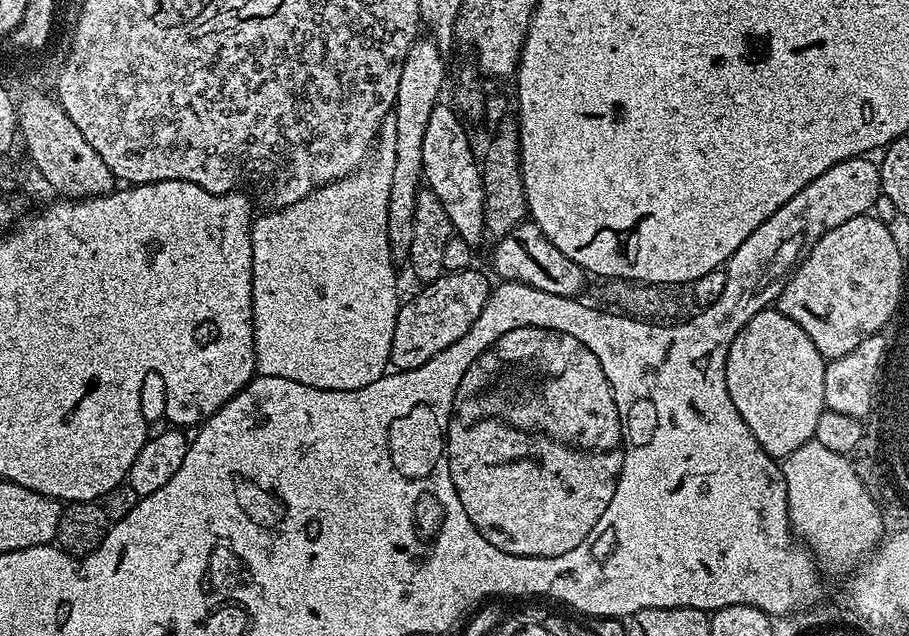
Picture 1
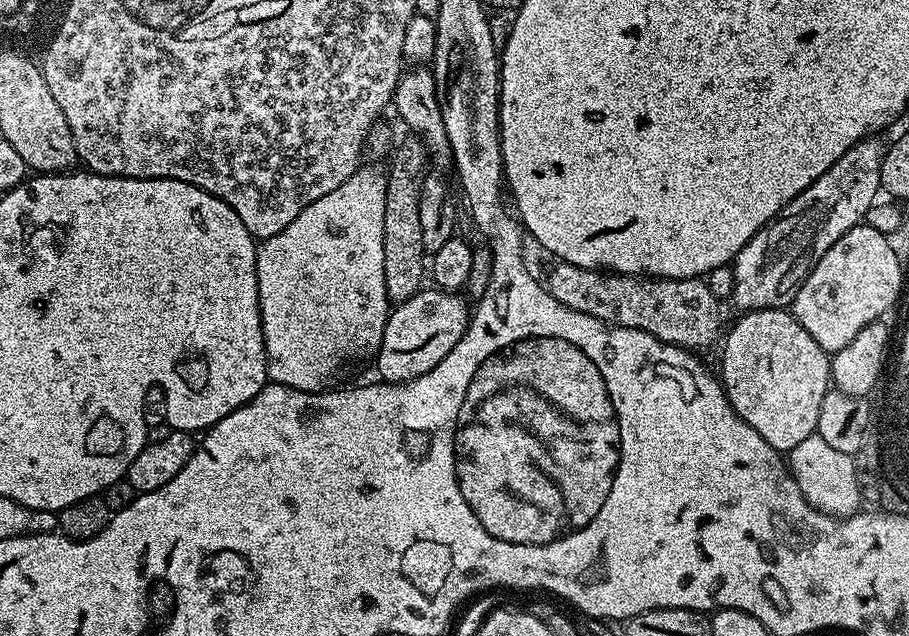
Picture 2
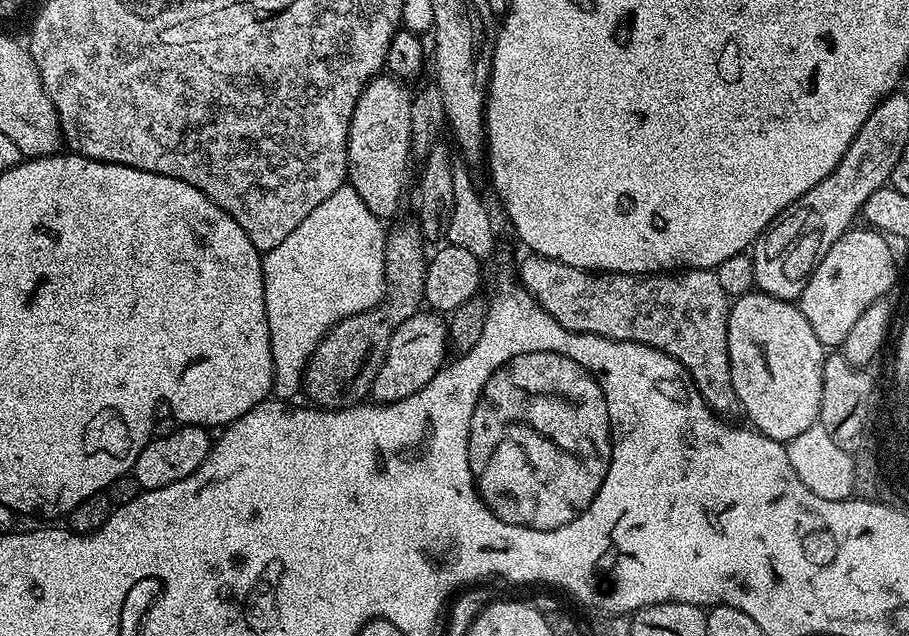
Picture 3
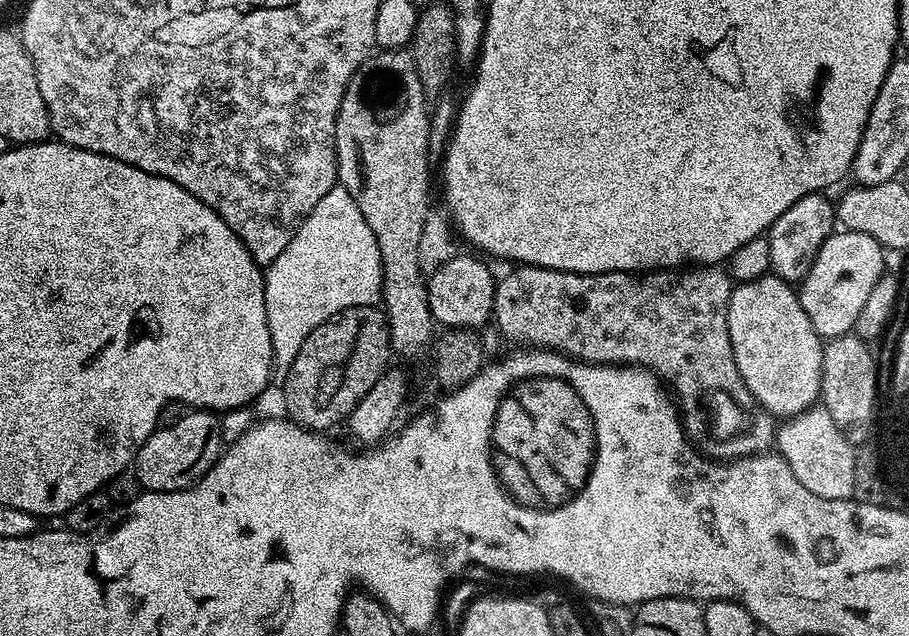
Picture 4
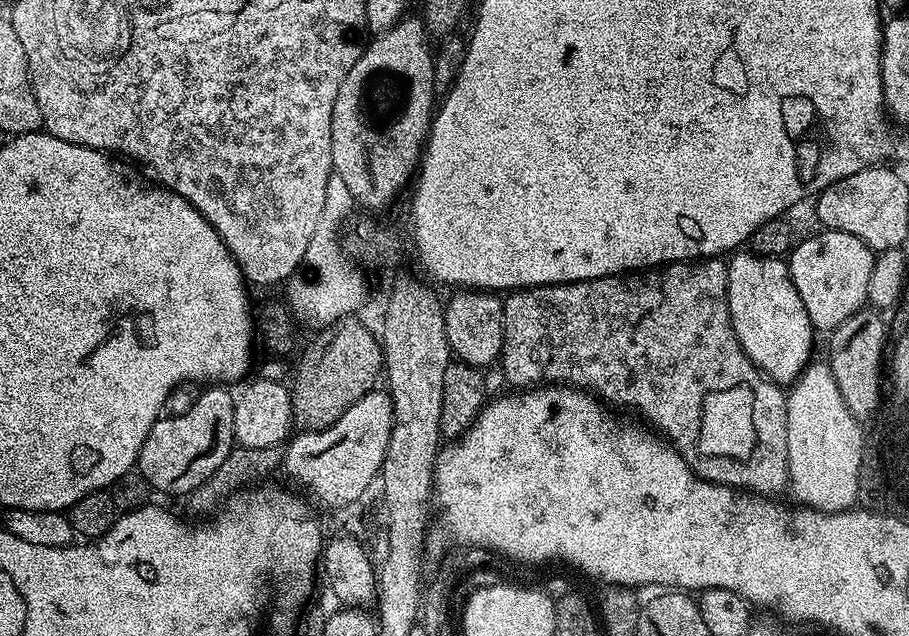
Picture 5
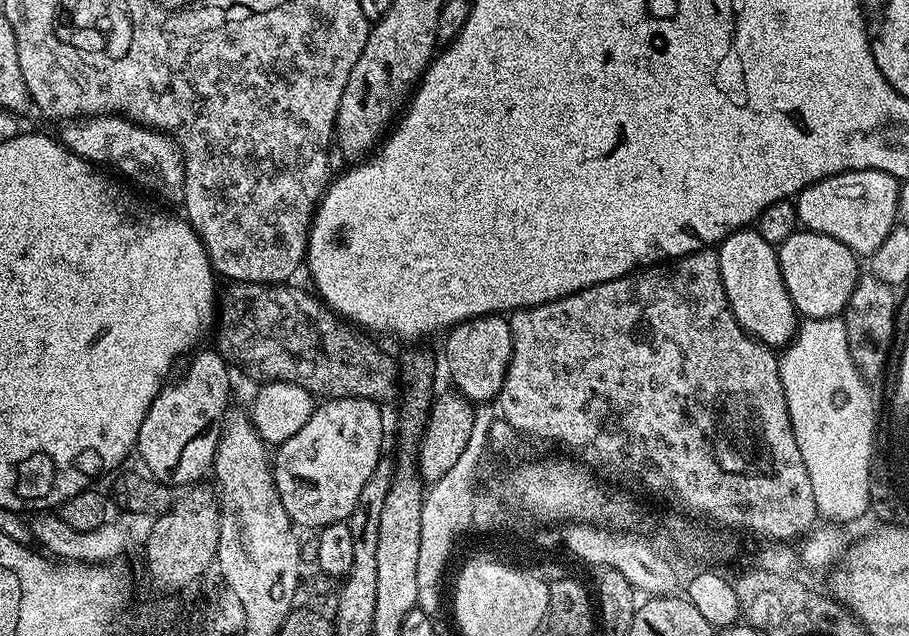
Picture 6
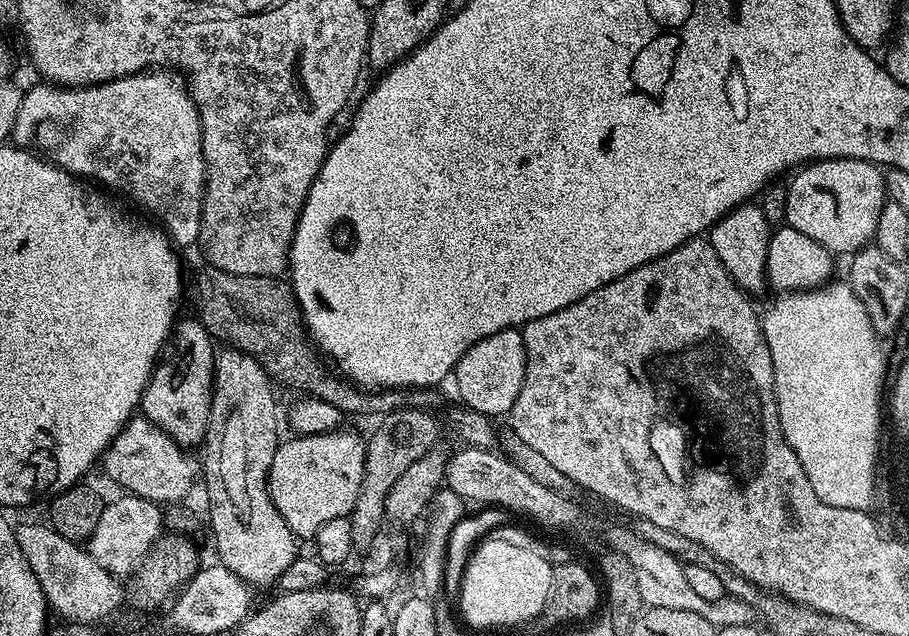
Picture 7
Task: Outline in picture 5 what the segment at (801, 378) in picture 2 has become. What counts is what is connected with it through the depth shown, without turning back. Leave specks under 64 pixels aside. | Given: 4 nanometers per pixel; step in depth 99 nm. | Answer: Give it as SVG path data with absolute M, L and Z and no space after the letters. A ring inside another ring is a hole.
M740 250L727 261L727 265L728 309L734 326L734 334L742 350L773 384L791 385L813 359L814 329L806 314L806 306L802 306L802 298L798 298L798 290L792 281L787 259L779 256L758 256L751 250Z

